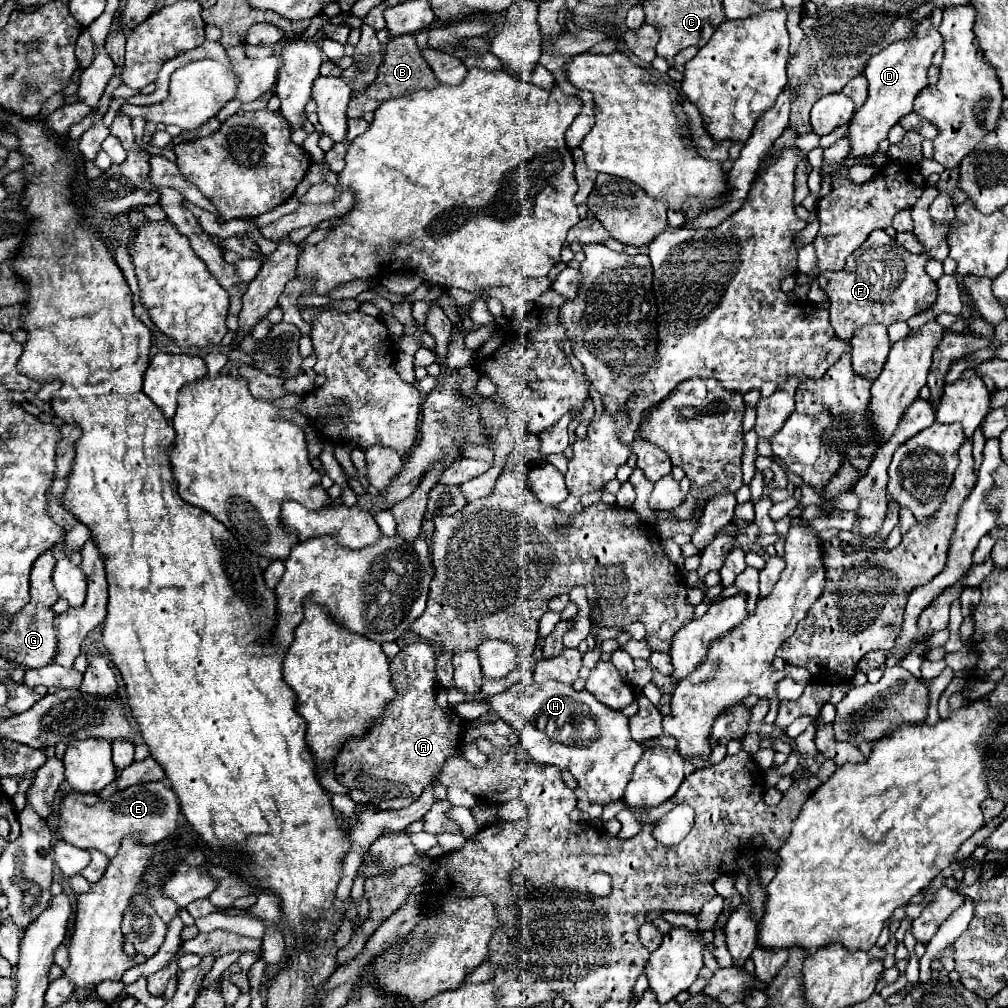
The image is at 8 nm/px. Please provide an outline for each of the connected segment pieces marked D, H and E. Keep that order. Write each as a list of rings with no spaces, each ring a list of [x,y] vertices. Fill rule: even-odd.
[[[930,17],[916,25],[914,37],[908,41],[896,41],[888,45],[884,51],[874,55],[864,71],[868,79],[868,99],[856,109],[852,123],[848,127],[846,137],[850,139],[850,155],[854,159],[872,159],[878,153],[880,141],[888,137],[888,131],[908,113],[912,113],[914,97],[928,85],[926,71],[932,63],[934,51],[942,45],[942,35],[932,27]]]
[[[548,681],[548,683],[530,683],[530,685],[512,685],[500,695],[494,695],[490,701],[490,707],[496,711],[496,715],[506,721],[520,737],[524,749],[532,755],[536,763],[542,765],[556,765],[560,769],[568,769],[578,785],[588,793],[590,803],[612,803],[624,797],[624,789],[632,779],[632,769],[643,755],[643,749],[638,745],[628,727],[628,717],[604,707],[598,703],[588,691],[574,691],[570,685]]]
[[[156,781],[122,789],[106,801],[100,801],[98,795],[68,793],[60,803],[58,831],[62,839],[74,847],[88,851],[98,849],[104,855],[114,857],[124,835],[138,835],[138,839],[148,845],[174,835],[178,829],[178,815],[180,801],[176,793],[164,781]]]

